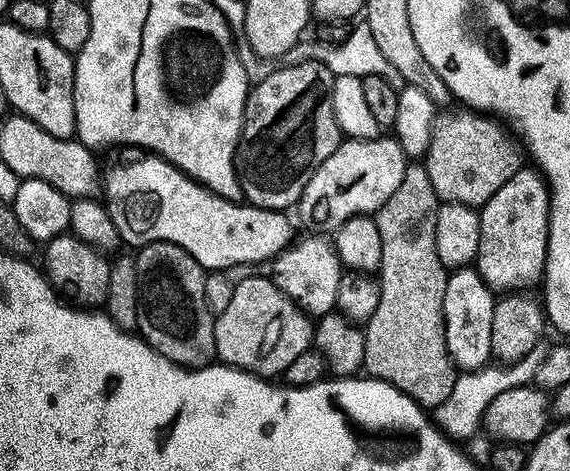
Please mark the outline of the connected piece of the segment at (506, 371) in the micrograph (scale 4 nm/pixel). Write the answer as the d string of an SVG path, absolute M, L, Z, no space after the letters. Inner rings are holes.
M541 341L529 354L514 364L487 364L477 370L459 373L449 397L432 410L433 423L454 442L464 442L460 440L472 437L481 429L484 412L488 409L490 401L499 396L503 390L527 387L535 381L537 370L545 360L548 349L547 343Z

